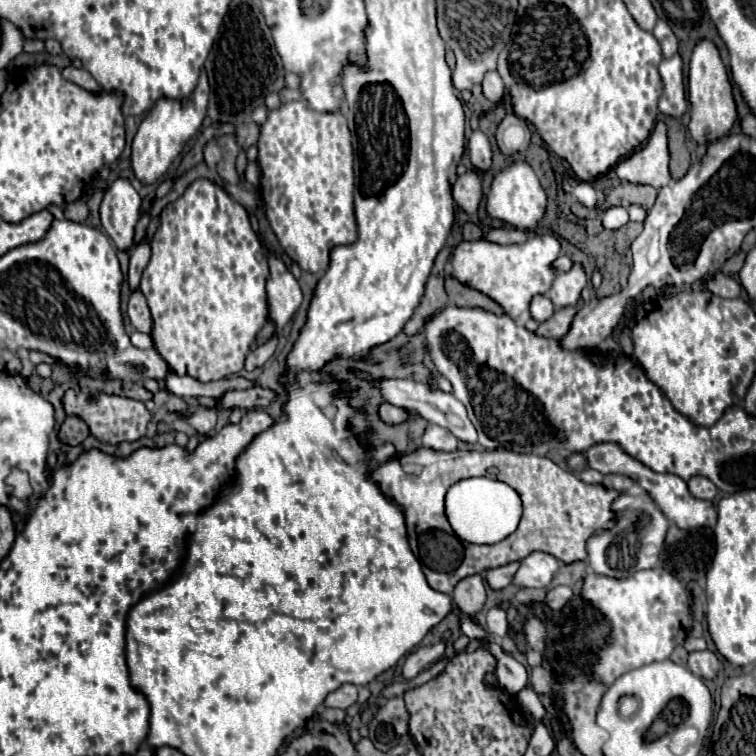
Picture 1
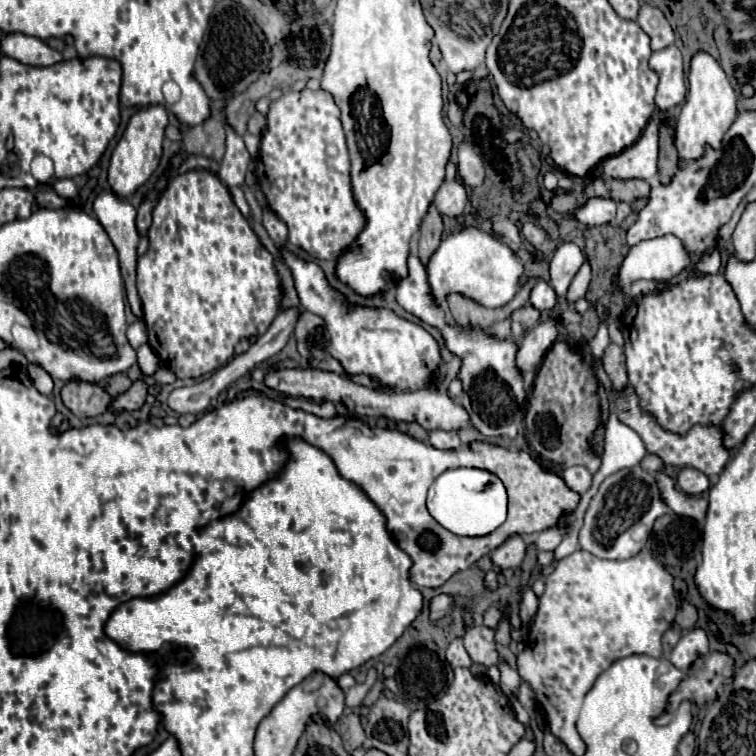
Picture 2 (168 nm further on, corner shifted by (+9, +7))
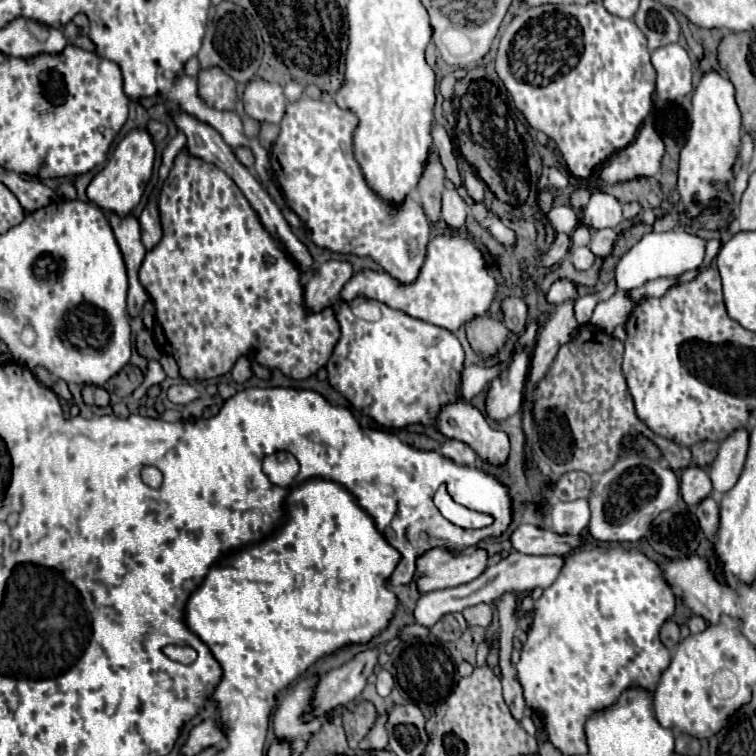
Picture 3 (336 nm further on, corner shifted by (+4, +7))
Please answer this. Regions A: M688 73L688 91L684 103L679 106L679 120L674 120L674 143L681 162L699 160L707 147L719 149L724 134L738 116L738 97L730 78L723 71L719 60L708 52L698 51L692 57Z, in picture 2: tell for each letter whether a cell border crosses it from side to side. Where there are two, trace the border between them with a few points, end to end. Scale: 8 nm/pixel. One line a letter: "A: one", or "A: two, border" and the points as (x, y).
A: one

